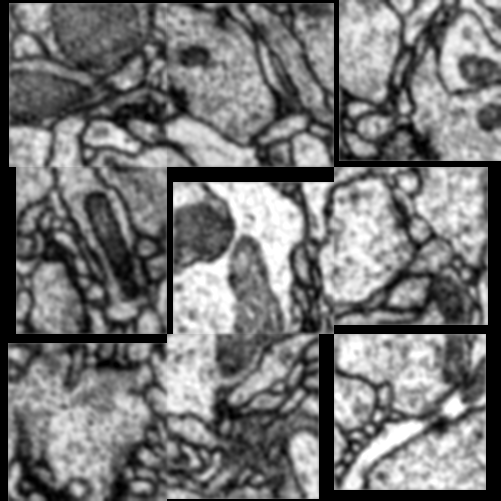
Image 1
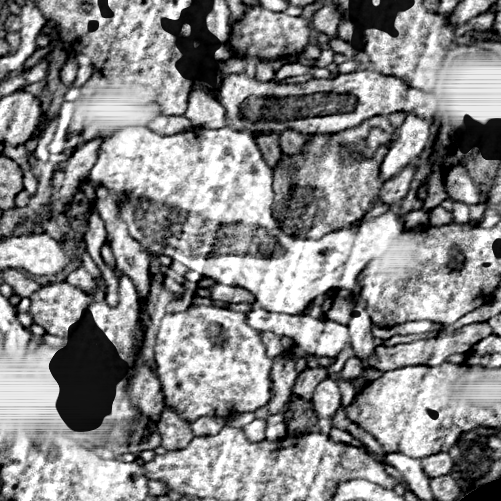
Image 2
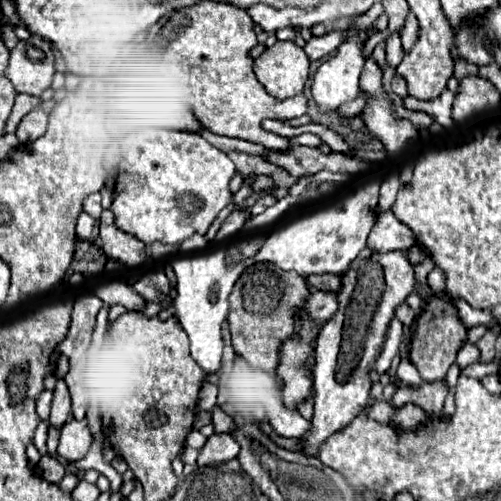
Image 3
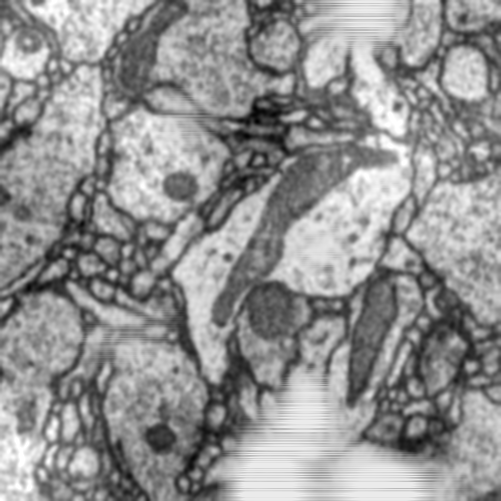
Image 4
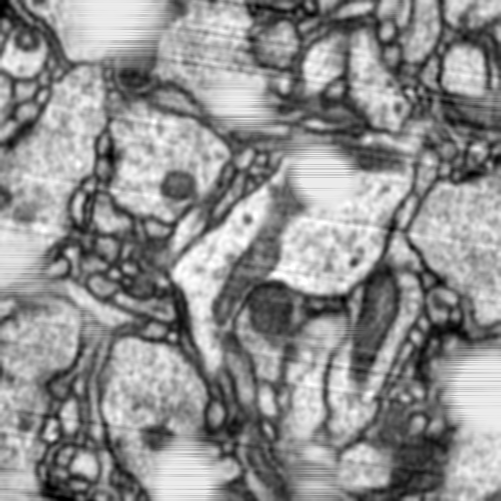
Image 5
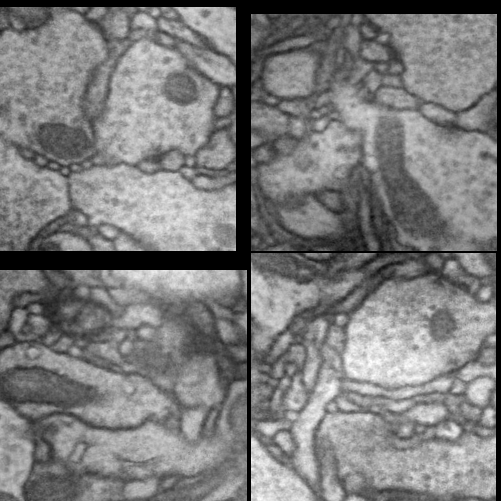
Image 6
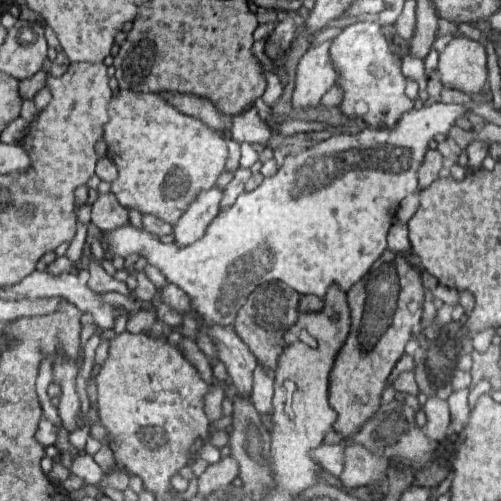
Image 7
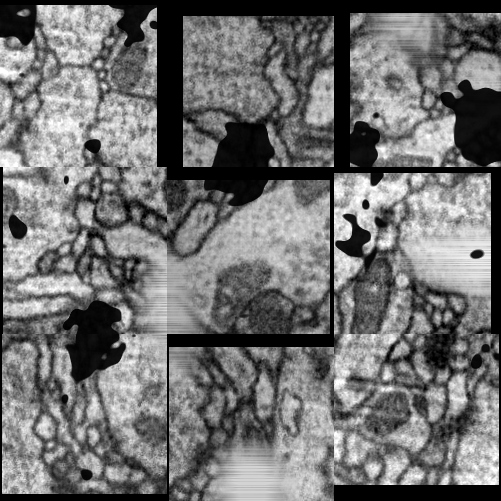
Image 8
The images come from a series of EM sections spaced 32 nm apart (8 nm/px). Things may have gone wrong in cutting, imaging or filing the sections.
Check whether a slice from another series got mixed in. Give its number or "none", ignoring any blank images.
none

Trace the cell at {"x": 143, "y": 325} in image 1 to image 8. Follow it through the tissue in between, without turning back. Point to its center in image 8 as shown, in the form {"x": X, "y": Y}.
{"x": 388, "y": 241}

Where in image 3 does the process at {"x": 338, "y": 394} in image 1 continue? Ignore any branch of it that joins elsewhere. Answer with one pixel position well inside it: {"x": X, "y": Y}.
{"x": 282, "y": 72}

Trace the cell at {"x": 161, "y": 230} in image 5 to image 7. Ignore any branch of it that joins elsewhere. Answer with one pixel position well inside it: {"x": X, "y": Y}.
{"x": 159, "y": 228}

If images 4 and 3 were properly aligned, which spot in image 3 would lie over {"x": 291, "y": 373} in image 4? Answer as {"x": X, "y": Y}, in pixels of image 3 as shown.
{"x": 281, "y": 348}

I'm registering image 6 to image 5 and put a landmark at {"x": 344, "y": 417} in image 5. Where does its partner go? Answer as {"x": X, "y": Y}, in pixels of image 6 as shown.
{"x": 151, "y": 407}

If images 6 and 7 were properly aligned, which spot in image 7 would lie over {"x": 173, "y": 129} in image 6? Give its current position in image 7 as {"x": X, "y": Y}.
{"x": 136, "y": 173}

